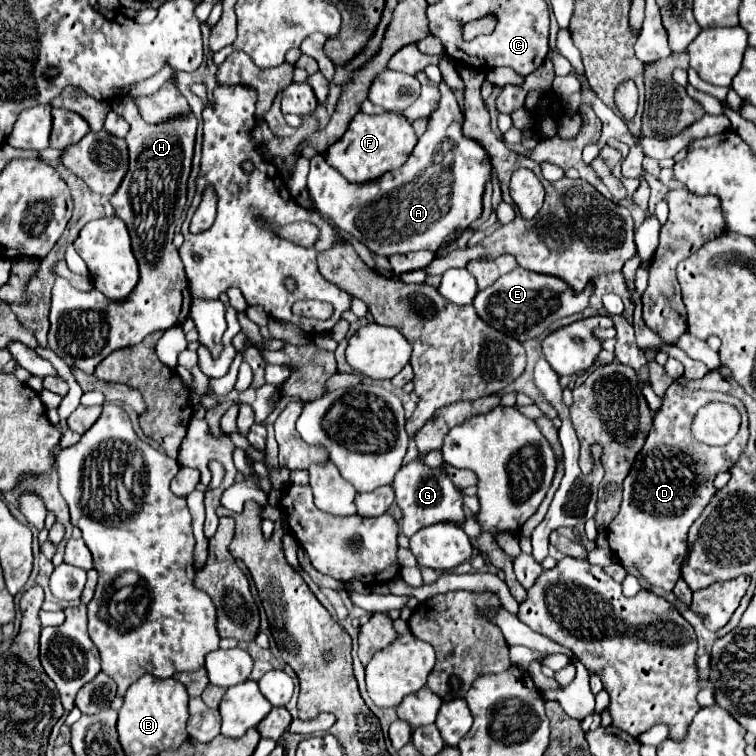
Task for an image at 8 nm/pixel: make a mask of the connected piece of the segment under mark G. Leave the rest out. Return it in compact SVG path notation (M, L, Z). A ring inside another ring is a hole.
M422 458L404 464L394 476L392 488L396 494L396 504L402 510L402 534L406 534L408 538L416 534L420 528L430 526L434 522L456 522L456 524L464 522L462 512L464 494L440 468L426 466Z

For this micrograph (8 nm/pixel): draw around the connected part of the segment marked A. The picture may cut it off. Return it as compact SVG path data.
M444 82L440 84L440 104L430 114L426 132L418 138L418 144L408 158L404 166L398 170L382 174L378 180L370 180L366 184L352 184L348 182L338 170L330 168L330 164L320 156L310 158L310 174L308 174L308 190L312 200L316 202L316 208L338 228L360 240L370 252L382 254L382 256L394 256L394 254L408 254L416 250L430 250L436 252L442 240L460 226L460 220L474 220L482 214L482 196L486 182L492 176L492 164L488 158L488 152L484 146L468 138L462 132L464 114L454 95L454 92Z

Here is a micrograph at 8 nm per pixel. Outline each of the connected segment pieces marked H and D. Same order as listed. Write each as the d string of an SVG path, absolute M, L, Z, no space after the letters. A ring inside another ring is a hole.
M122 96L114 100L112 110L120 114L128 124L130 132L126 136L128 150L130 150L130 170L124 176L118 192L110 198L110 204L116 210L116 216L126 222L128 232L132 236L132 250L140 264L140 280L136 288L130 292L126 300L104 300L102 292L96 288L88 292L80 292L70 286L68 280L56 280L52 288L52 306L50 306L50 330L48 330L48 348L56 352L68 366L80 368L86 374L94 374L94 368L114 350L134 346L144 340L154 330L168 330L172 326L180 326L188 318L190 310L190 290L188 278L184 272L184 264L176 246L172 244L174 226L180 214L184 212L186 204L186 190L188 190L188 176L192 170L192 156L194 156L194 140L196 140L196 118L190 114L190 120L178 120L178 124L146 124L138 116L138 108L134 106L130 96Z
M674 380L664 396L662 408L654 414L646 444L624 480L622 508L608 526L610 548L620 564L636 568L650 586L672 590L688 552L688 530L716 494L716 474L728 472L738 462L746 442L748 414L738 398L722 392L690 390ZM708 402L732 404L742 414L740 432L726 446L706 446L692 436L692 420Z

